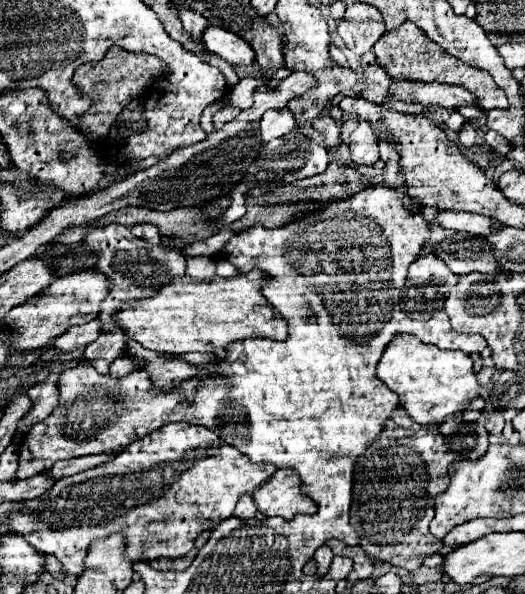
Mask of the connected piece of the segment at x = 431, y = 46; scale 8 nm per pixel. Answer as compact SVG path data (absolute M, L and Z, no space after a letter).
M401 23L397 29L387 31L385 35L381 35L381 39L373 45L373 51L379 59L379 65L385 67L385 71L395 79L395 77L403 77L403 79L411 79L411 81L437 81L437 83L453 83L453 85L461 85L465 89L469 89L477 99L479 99L479 107L489 111L495 107L509 107L505 93L493 83L491 75L487 71L477 71L475 67L469 67L467 63L461 63L461 59L453 59L453 55L441 51L441 47L437 47L437 43L429 41L429 37L415 25L415 23Z

